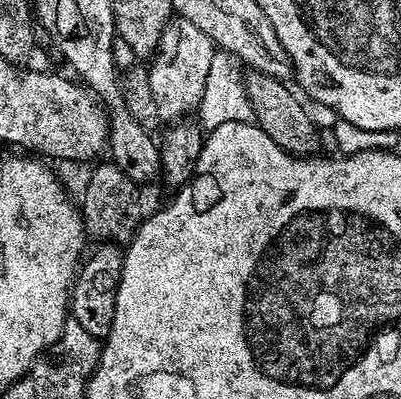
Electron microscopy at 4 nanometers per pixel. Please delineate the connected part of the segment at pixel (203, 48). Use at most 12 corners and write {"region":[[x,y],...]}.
{"region":[[171,17],[149,59],[163,123],[193,115],[216,52]]}

